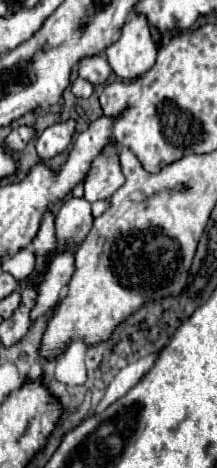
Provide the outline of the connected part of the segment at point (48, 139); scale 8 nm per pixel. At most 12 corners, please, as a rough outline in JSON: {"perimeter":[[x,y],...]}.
{"perimeter":[[74,121],[56,123],[40,133],[36,151],[50,161],[70,145]]}

